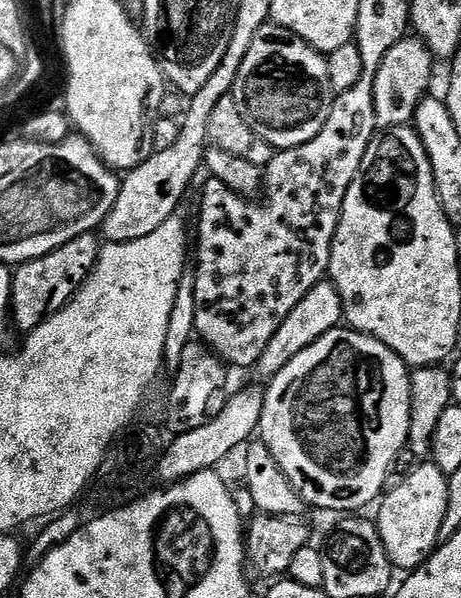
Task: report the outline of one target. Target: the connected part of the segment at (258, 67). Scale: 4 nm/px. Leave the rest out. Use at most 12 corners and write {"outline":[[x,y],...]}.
{"outline":[[273,21],[232,94],[275,149],[312,141],[335,97],[326,55]]}

